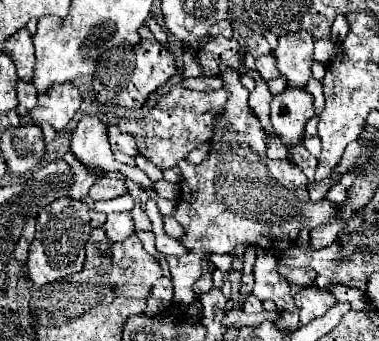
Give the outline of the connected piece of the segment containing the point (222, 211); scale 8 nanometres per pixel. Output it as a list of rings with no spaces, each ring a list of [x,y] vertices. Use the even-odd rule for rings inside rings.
[[[222,68],[220,72],[224,90],[228,90],[230,96],[226,108],[218,112],[214,120],[212,150],[206,160],[200,164],[192,164],[188,160],[178,162],[182,182],[174,218],[184,228],[180,242],[194,254],[168,258],[174,302],[180,306],[196,302],[192,286],[194,280],[202,276],[200,262],[208,254],[228,254],[236,246],[244,244],[254,244],[266,250],[286,250],[296,244],[300,230],[318,228],[326,224],[326,220],[334,220],[334,216],[338,216],[338,204],[330,200],[310,200],[306,176],[294,162],[288,158],[270,160],[266,156],[268,134],[248,106],[248,90],[242,86],[240,76],[242,74],[232,68]]]

